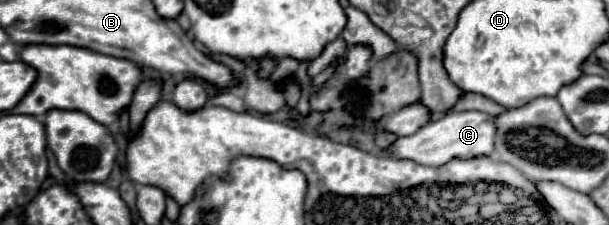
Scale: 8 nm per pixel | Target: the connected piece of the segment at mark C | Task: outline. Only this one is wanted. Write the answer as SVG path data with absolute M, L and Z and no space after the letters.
M463 111L463 113L449 113L439 121L431 121L413 135L397 137L395 143L391 143L383 153L397 159L413 159L421 165L439 167L449 159L453 159L455 155L461 159L491 155L493 141L495 141L495 117L481 111Z

